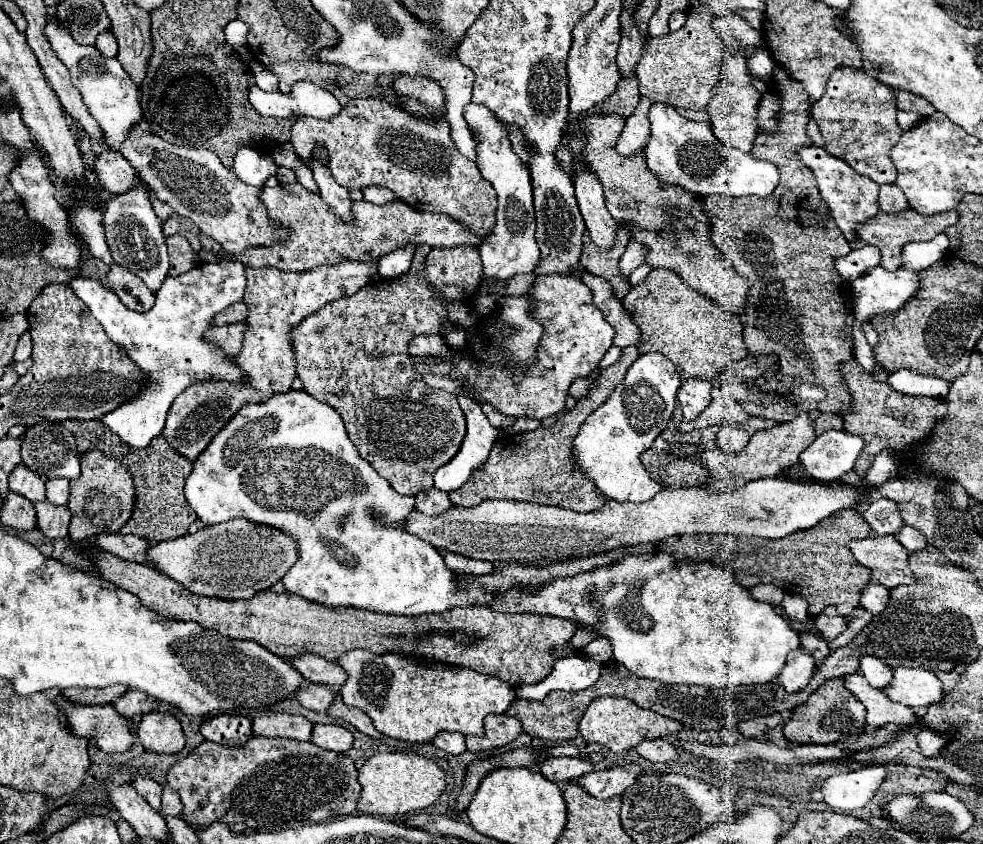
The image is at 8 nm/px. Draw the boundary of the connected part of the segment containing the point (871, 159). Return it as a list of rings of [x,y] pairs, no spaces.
[[[840,66],[826,82],[826,92],[812,104],[812,120],[824,138],[824,150],[848,162],[856,172],[878,184],[892,184],[896,168],[890,160],[890,148],[898,142],[902,128],[896,122],[896,98],[890,86],[870,78],[864,70]]]

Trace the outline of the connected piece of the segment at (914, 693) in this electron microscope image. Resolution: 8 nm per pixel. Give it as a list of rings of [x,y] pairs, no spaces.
[[[896,668],[894,680],[886,688],[890,700],[906,704],[910,708],[940,704],[944,698],[942,682],[930,670],[920,668]]]

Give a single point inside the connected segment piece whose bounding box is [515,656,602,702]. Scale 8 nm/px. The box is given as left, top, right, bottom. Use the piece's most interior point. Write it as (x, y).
(573, 673)

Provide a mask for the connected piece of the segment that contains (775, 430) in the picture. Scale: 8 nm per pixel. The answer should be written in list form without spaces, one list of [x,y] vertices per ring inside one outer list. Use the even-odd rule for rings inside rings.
[[[800,414],[796,416],[792,422],[784,422],[784,424],[776,424],[768,430],[758,430],[748,446],[740,452],[740,454],[726,454],[724,450],[720,450],[718,446],[714,448],[706,448],[700,458],[704,462],[704,466],[710,472],[710,482],[708,486],[712,490],[736,490],[738,486],[742,486],[748,480],[758,480],[764,476],[774,476],[780,470],[786,470],[794,464],[798,464],[798,456],[800,452],[812,442],[812,438],[816,438],[814,432],[814,420],[810,414]]]

